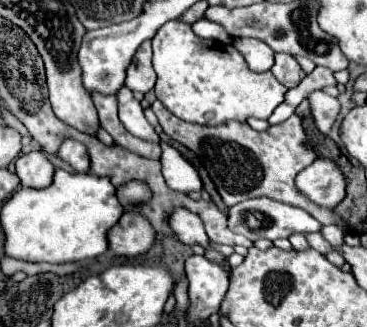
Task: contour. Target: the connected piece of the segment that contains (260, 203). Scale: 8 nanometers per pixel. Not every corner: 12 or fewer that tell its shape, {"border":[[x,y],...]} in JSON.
{"border":[[252,198],[228,212],[232,232],[250,240],[320,232],[306,210]]}

